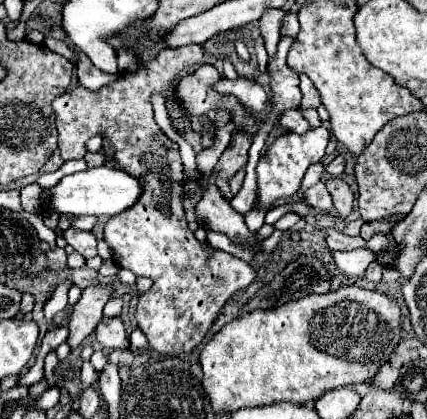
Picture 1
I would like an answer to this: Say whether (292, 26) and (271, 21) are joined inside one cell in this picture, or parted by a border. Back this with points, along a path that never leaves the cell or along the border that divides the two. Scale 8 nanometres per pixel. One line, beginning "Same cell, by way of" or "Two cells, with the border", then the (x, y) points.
Two cells, with the border (280, 38), (281, 23), (284, 19), (284, 13)

